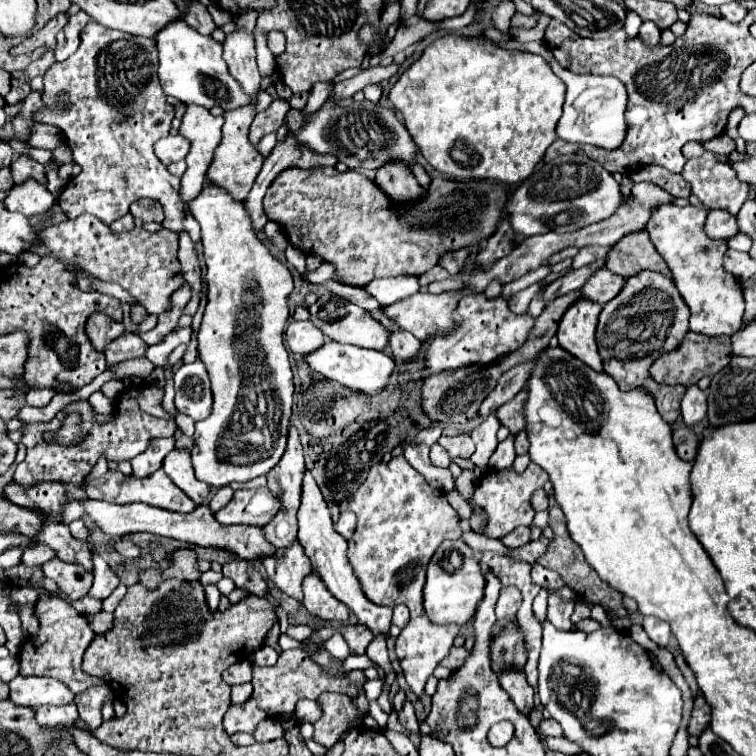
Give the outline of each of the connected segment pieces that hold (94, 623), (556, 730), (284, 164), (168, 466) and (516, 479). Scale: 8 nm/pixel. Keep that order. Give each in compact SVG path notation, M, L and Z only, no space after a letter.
M98 612L98 614L90 616L88 622L90 622L90 626L92 626L92 630L94 630L96 634L106 634L108 630L114 628L114 614Z
M542 720L542 724L540 724L540 732L546 734L546 736L556 736L556 738L564 736L564 732L562 732L562 728L558 726L556 720Z
M288 134L286 140L282 144L276 146L276 150L272 150L272 154L264 160L262 172L258 174L254 188L248 194L248 212L252 212L252 224L254 230L262 230L268 222L264 206L262 206L262 198L266 194L266 188L272 184L272 180L288 170L288 168L314 168L314 167L334 167L338 159L332 154L319 155L312 152L308 147L298 146L296 137Z
M172 450L166 460L164 460L164 472L170 476L170 480L188 496L192 498L196 504L206 504L208 502L208 494L210 494L210 486L196 480L194 476L194 466L190 460L190 452L188 450Z
M530 464L522 474L518 474L514 468L508 470L488 470L476 484L476 490L472 494L472 500L478 508L484 510L484 522L486 528L482 528L482 518L470 518L470 526L474 532L484 534L488 538L504 538L510 534L516 526L530 526L534 518L534 510L530 506L530 496L536 488L542 488L542 484L548 480L548 474L540 470L540 466Z

